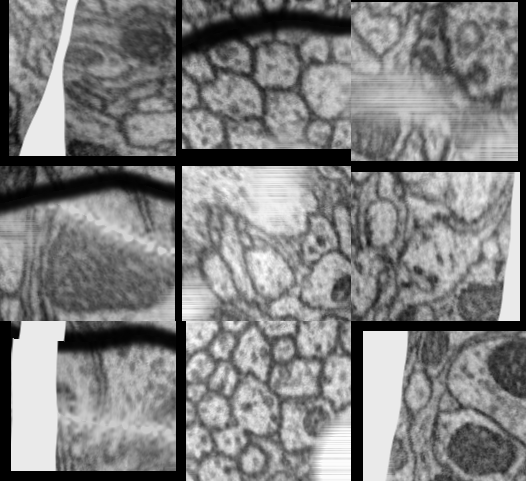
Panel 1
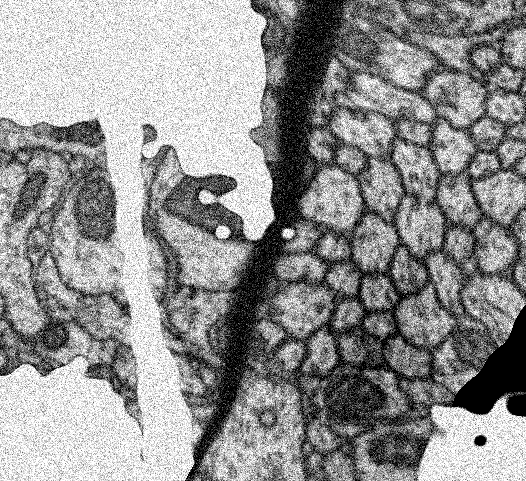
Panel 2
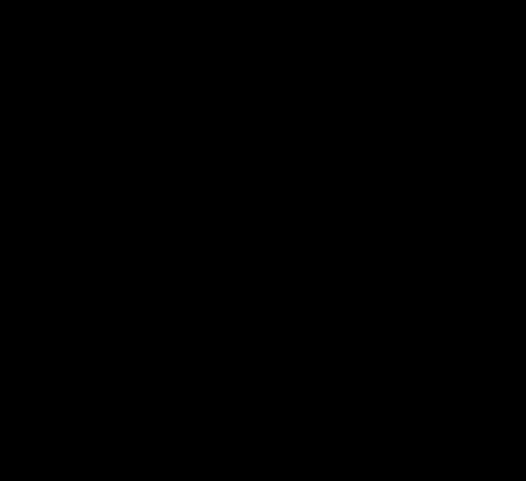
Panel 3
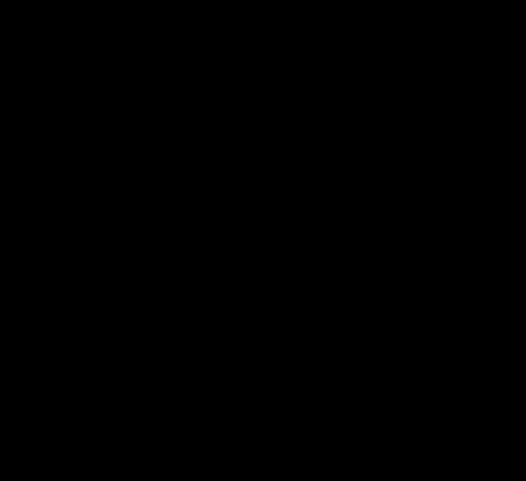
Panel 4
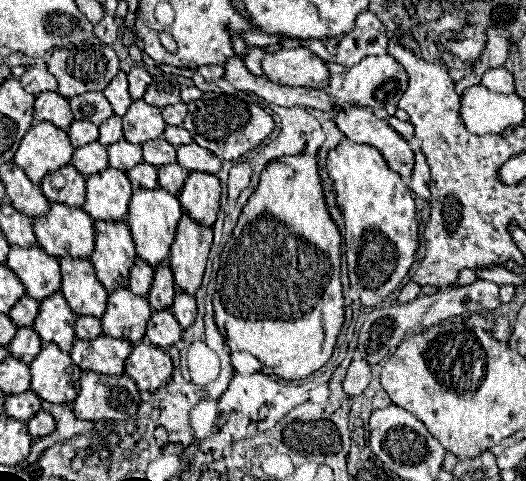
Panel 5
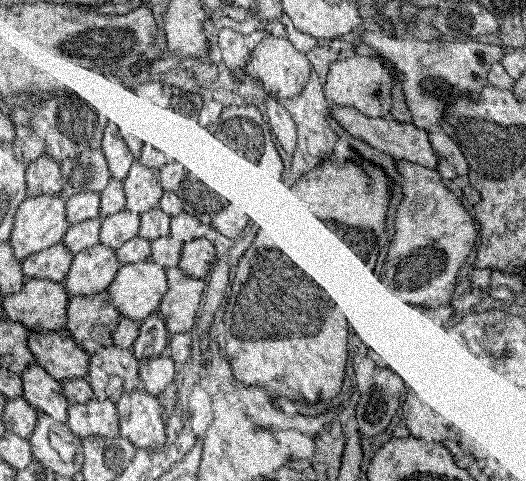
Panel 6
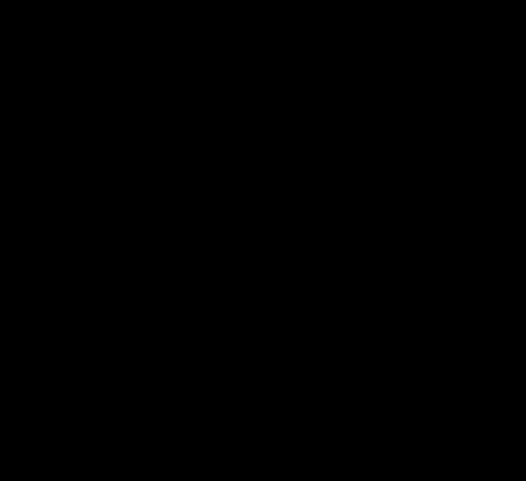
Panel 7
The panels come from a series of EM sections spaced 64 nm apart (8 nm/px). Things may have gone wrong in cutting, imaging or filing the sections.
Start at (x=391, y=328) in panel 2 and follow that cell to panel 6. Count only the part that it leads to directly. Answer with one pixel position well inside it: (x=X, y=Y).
(x=80, y=209)

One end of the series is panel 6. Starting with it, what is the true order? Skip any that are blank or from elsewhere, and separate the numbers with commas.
6, 1, 5, 2

